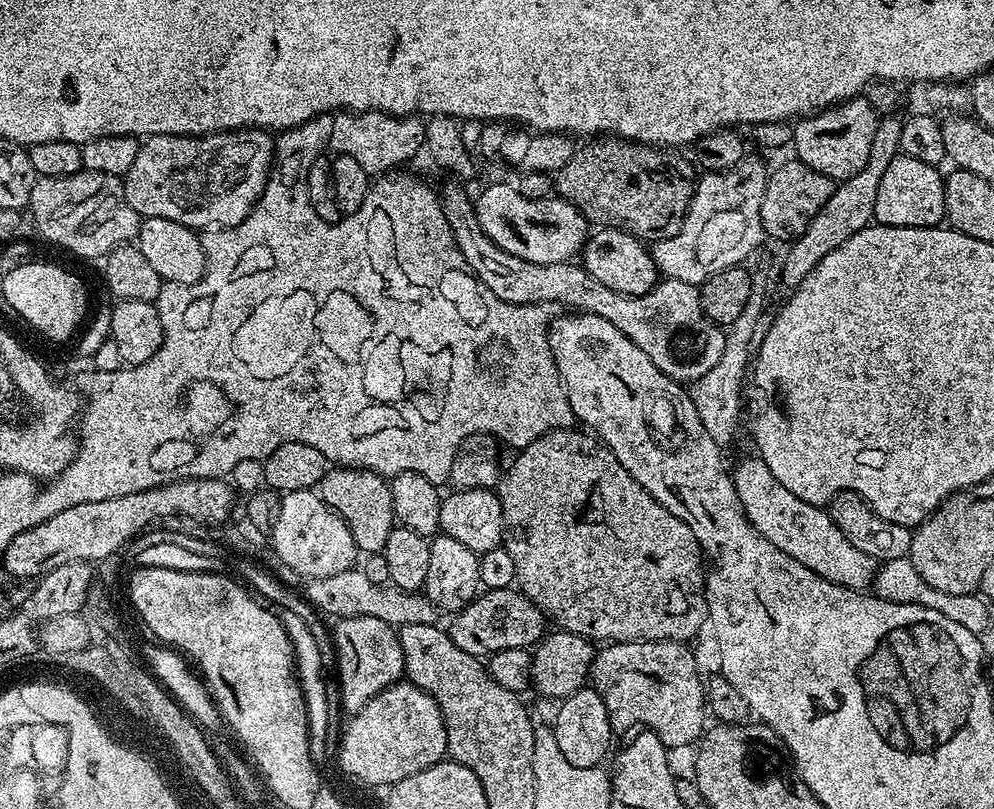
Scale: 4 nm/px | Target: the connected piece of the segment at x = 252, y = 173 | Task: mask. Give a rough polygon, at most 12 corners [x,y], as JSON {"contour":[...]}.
{"contour":[[149,136],[122,177],[140,217],[238,226],[274,140]]}

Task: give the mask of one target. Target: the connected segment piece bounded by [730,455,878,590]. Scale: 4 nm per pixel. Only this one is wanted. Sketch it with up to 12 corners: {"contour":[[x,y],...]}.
{"contour":[[755,455],[730,475],[758,534],[843,588],[877,561]]}

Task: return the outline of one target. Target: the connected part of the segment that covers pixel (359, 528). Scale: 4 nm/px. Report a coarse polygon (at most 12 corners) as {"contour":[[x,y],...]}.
{"contour":[[329,467],[321,498],[361,553],[383,552],[397,527],[389,481]]}

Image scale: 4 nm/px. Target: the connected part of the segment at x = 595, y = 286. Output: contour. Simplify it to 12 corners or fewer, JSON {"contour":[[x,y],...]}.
{"contour":[[459,179],[440,205],[472,275],[502,302],[560,303],[618,326],[672,380],[722,358],[697,285],[602,286],[531,264],[482,230]]}

